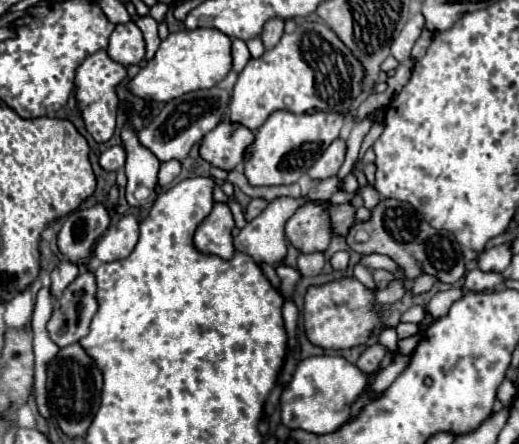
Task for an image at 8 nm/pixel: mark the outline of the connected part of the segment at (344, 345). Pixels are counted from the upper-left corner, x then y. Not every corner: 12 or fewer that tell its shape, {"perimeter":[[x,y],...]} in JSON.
{"perimeter":[[356,277],[312,285],[312,345],[366,345],[380,323],[374,291]]}

